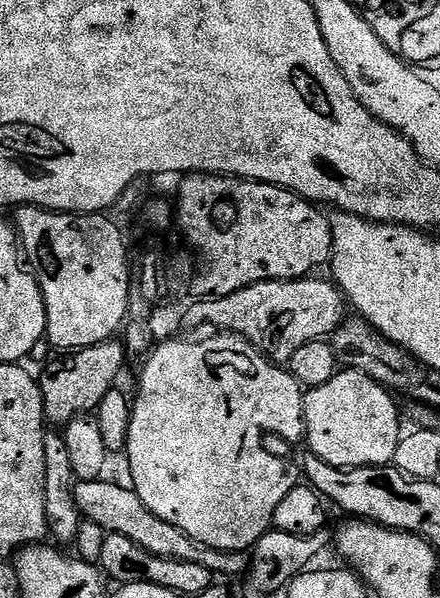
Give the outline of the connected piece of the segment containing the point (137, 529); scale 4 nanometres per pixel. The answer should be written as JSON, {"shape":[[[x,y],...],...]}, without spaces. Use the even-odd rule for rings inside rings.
{"shape":[[[83,479],[74,486],[74,500],[87,522],[100,525],[107,534],[128,537],[134,544],[140,545],[156,557],[200,565],[215,576],[238,575],[241,571],[243,574],[247,570],[247,552],[217,551],[211,547],[205,547],[203,543],[188,537],[188,533],[176,529],[176,525],[168,525],[168,521],[160,521],[160,517],[156,517],[156,513],[152,513],[133,490],[108,484],[102,479]]]}

